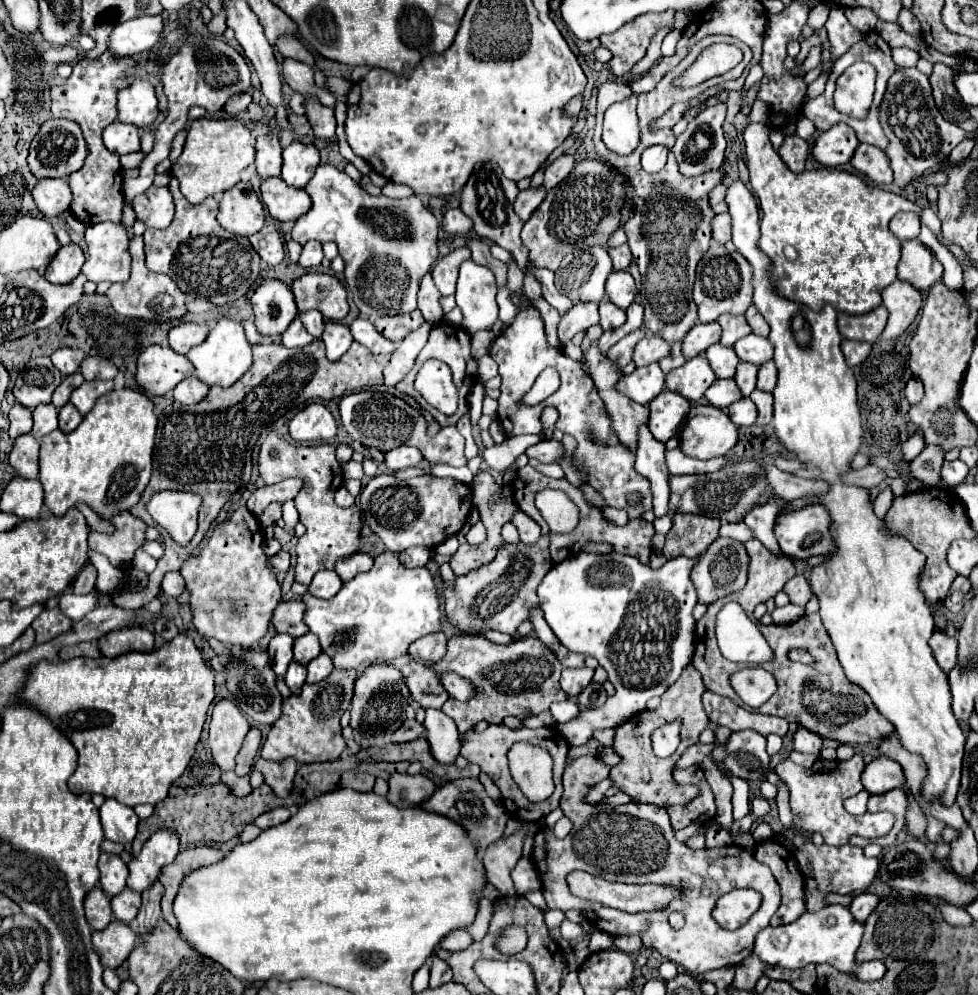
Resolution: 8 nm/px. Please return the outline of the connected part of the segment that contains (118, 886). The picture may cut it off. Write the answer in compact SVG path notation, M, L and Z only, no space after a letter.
M102 853L98 861L98 869L100 869L100 887L108 897L114 897L126 889L128 867L118 855Z

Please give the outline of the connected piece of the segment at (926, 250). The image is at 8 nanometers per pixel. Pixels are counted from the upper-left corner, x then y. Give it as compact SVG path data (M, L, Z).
M920 239L902 243L902 257L898 263L898 279L912 283L918 291L930 289L942 277L942 265L930 247Z

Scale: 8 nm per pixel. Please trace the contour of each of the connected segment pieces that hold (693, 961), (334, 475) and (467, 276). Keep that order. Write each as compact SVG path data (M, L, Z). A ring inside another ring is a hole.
M584 755L570 761L564 771L564 795L560 799L560 807L564 815L574 823L574 829L564 841L556 839L550 827L534 835L532 861L542 875L544 891L548 891L548 909L578 909L580 913L584 913L584 917L592 915L592 925L600 931L610 933L612 937L638 935L642 937L644 947L654 947L664 959L682 965L692 975L702 975L706 971L738 965L740 961L744 961L752 953L756 933L768 927L772 915L781 904L780 888L770 869L756 861L752 851L738 845L720 849L690 849L686 843L680 843L674 837L674 829L664 807L636 803L610 807L584 803L584 795L588 793L590 785L606 779L608 773L610 767L604 765L598 757ZM574 869L582 869L608 881L620 883L666 883L680 889L682 897L674 899L664 911L658 913L624 913L600 903L574 897L568 891L566 883L566 875ZM746 887L762 893L764 899L760 909L740 929L724 931L714 921L712 909L718 897L722 897L724 893ZM674 911L684 915L682 929L672 929L668 923L668 915Z
M268 433L260 445L258 455L260 477L272 477L274 483L284 477L300 477L302 489L294 503L299 513L299 522L306 527L306 533L296 545L296 581L309 585L320 569L334 569L334 563L342 557L360 551L360 531L362 531L362 511L358 505L342 509L334 503L334 491L340 487L340 463L336 461L336 447L321 444L313 447L290 445L278 433ZM276 449L278 457L272 459L270 451Z
M472 259L460 265L456 303L462 309L462 327L474 335L480 329L492 329L498 319L496 305L496 281L488 267L474 263Z

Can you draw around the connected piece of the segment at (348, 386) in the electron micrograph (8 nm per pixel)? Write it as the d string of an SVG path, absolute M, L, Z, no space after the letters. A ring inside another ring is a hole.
M316 339L302 349L286 349L278 343L262 343L252 347L252 369L248 369L232 387L210 387L208 397L196 405L176 405L168 407L158 415L156 429L156 445L154 445L154 467L152 479L142 493L140 503L130 513L142 519L152 527L152 517L146 511L148 499L160 489L184 489L202 497L198 531L192 537L188 547L180 547L172 539L164 539L166 551L158 561L158 567L150 575L150 583L144 591L120 591L114 593L115 605L137 610L150 603L160 593L162 577L168 571L178 571L182 563L190 557L196 545L206 535L208 527L220 513L222 505L230 499L234 491L244 487L250 481L252 471L252 449L260 433L282 417L290 407L298 403L306 403L312 399L334 399L344 397L348 393L360 391L364 387L376 387L384 383L382 369L390 361L390 355L372 355L360 343L352 343L352 347L344 353L344 357L336 363L326 359L324 341Z

